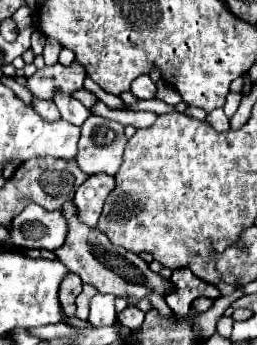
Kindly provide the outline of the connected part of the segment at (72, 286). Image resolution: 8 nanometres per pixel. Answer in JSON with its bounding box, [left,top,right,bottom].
[59,273,83,317]

